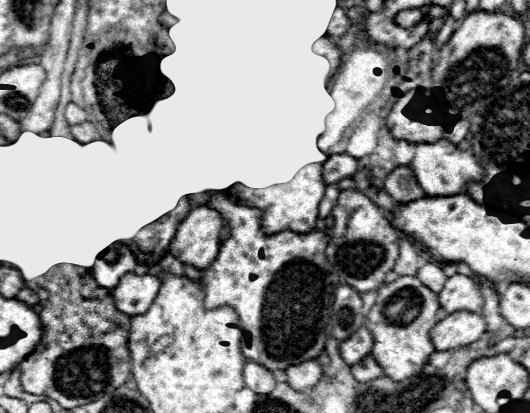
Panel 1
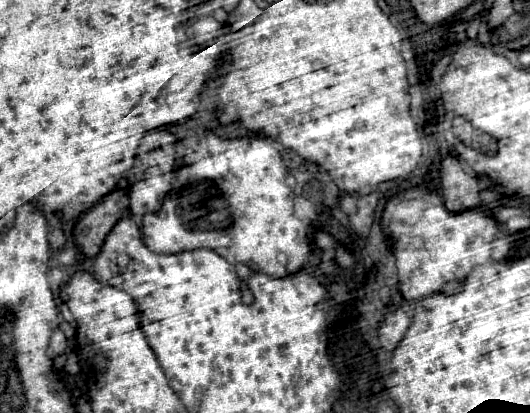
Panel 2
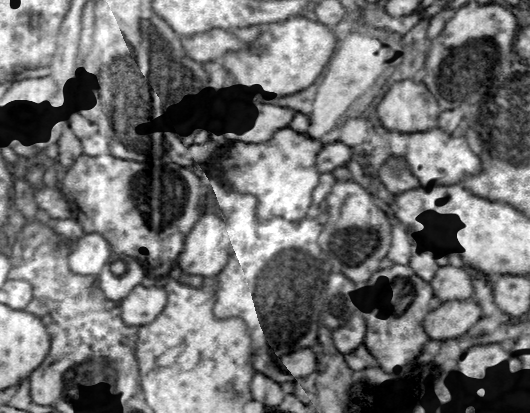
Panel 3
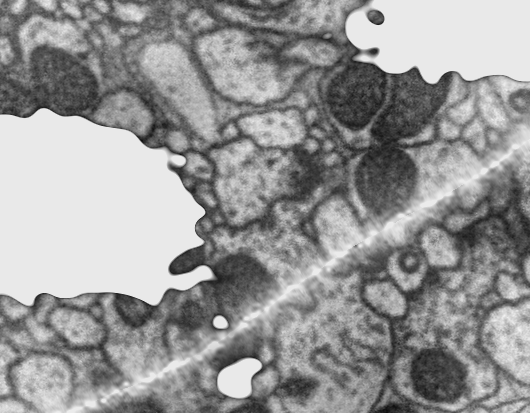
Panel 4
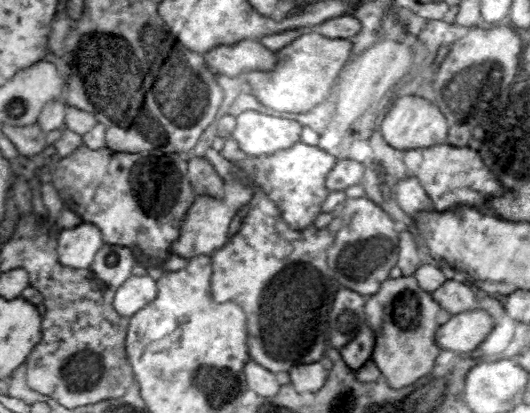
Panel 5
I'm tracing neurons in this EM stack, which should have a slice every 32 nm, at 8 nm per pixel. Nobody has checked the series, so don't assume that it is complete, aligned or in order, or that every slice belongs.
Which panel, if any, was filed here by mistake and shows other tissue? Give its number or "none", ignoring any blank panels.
2

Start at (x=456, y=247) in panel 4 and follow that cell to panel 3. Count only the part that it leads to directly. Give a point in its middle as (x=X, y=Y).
(x=88, y=255)

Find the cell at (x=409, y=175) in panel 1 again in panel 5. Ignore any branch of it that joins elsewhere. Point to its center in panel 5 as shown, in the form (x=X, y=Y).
(x=410, y=195)

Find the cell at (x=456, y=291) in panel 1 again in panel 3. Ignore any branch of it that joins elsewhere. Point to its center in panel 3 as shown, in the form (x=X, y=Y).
(x=452, y=283)

